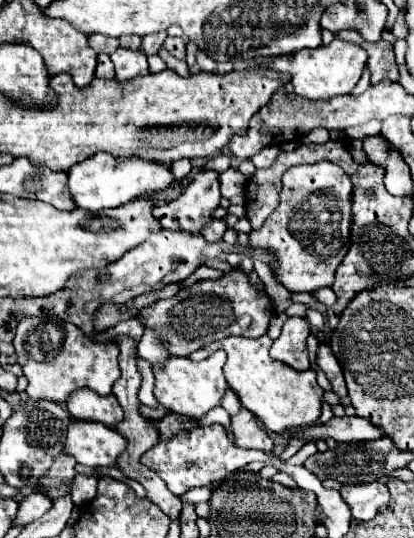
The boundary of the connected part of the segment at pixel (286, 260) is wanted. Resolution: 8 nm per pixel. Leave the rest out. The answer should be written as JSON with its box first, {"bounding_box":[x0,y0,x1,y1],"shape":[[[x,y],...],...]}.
{"bounding_box":[250,162,352,294],"shape":[[[316,162],[306,166],[294,166],[282,176],[282,192],[280,192],[280,204],[272,216],[268,216],[266,224],[260,230],[250,232],[250,246],[252,248],[264,248],[266,252],[272,252],[274,262],[272,270],[274,276],[290,290],[290,292],[308,292],[314,294],[322,286],[332,286],[334,272],[340,266],[342,258],[346,256],[350,248],[350,196],[352,184],[346,172],[332,164],[332,162]]]}

